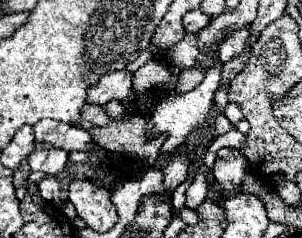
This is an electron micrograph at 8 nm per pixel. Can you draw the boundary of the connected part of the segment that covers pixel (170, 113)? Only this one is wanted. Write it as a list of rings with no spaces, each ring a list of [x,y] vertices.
[[[217,61],[215,67],[207,69],[205,79],[197,89],[193,89],[187,95],[165,95],[161,103],[151,111],[153,125],[161,125],[161,133],[169,133],[161,150],[166,153],[173,151],[175,145],[181,145],[181,137],[197,121],[201,121],[201,113],[209,109],[213,103],[213,93],[219,89],[221,83],[221,61]]]

